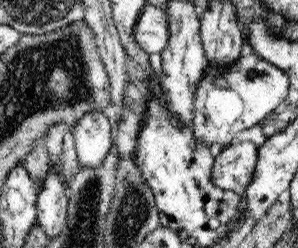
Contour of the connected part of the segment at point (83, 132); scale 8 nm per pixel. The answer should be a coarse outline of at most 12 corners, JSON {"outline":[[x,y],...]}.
{"outline":[[104,112],[73,127],[78,163],[99,166],[113,144]]}

